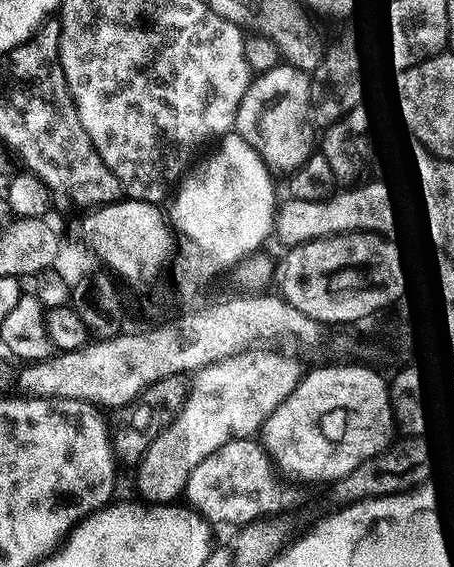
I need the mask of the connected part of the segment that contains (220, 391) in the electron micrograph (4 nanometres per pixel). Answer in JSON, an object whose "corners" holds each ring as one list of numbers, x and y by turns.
{"corners":[[238,354,211,363,192,374,189,394,181,410,146,447,137,468,137,493,154,506,173,503,186,492,189,477,223,443,234,439,249,439,260,430,266,419,291,395,297,385,299,372,285,361,273,357]]}

